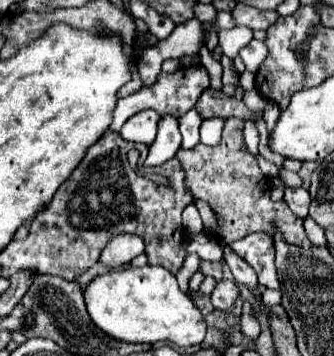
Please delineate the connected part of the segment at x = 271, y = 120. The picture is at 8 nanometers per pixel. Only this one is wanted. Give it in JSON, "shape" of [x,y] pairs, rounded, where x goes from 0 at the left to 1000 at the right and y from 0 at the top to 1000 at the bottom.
{"shape":[[[802,284],[802,292],[787,317],[787,331],[796,343],[799,365],[802,365],[805,376],[817,365],[817,360],[832,337],[835,323],[838,323],[835,298],[829,298],[829,292],[817,289],[811,284]]]}

